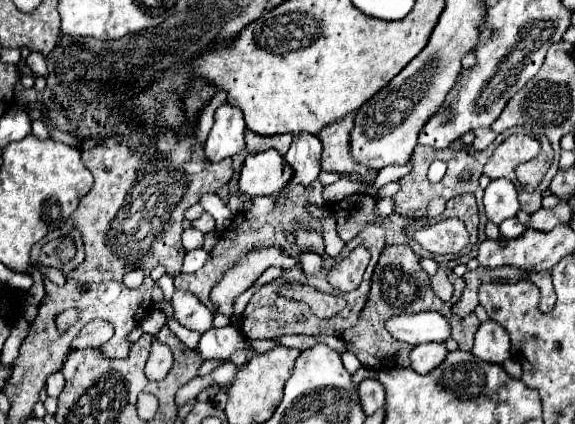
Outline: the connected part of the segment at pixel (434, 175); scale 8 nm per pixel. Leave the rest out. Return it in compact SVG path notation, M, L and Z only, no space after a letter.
M433 160L431 164L429 164L429 170L427 170L429 174L429 180L431 182L439 182L443 176L445 176L445 164L441 162L441 160Z

